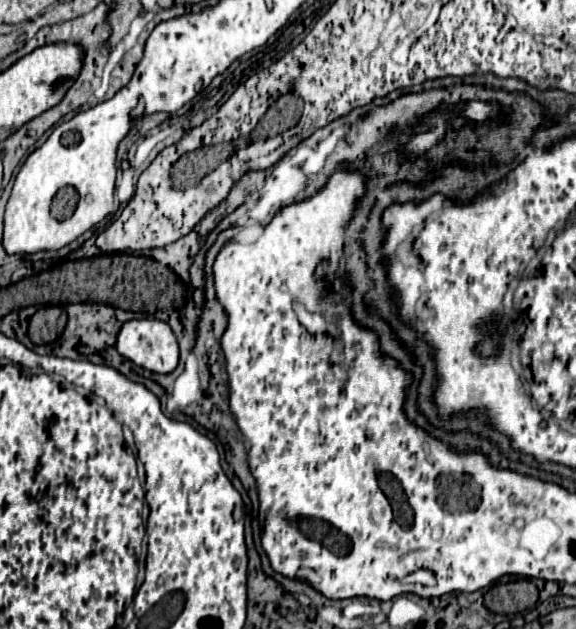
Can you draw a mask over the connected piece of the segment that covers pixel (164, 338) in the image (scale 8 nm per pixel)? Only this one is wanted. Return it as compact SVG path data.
M129 320L121 326L119 334L117 334L117 352L135 362L137 366L141 368L147 368L151 372L157 372L157 374L169 374L177 368L179 364L179 346L177 346L177 340L175 340L175 334L173 330L169 328L167 322L163 320Z

